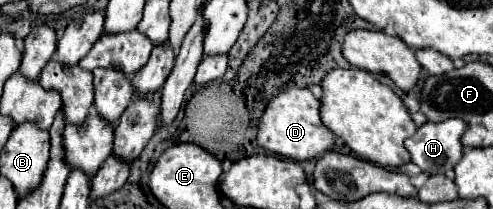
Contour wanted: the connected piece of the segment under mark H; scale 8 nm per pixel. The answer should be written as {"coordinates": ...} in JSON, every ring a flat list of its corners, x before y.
{"coordinates":[[448,119,442,123,424,123,404,145,422,171,436,175,454,169,464,153,462,135,468,123,462,119]]}

